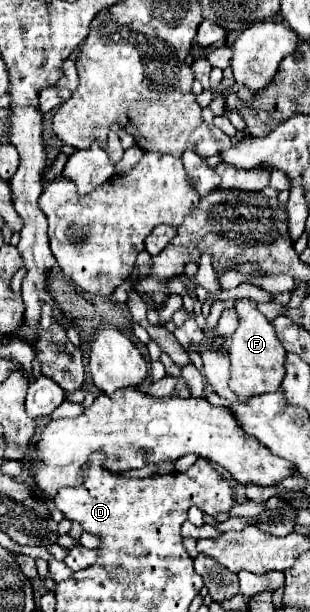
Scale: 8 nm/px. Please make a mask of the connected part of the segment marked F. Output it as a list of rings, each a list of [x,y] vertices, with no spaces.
[[[241,298],[235,302],[235,310],[239,316],[237,330],[227,342],[227,354],[231,360],[231,388],[235,394],[245,400],[255,394],[273,392],[281,386],[285,376],[285,348],[275,332],[275,326],[257,310],[257,302],[251,298]]]

